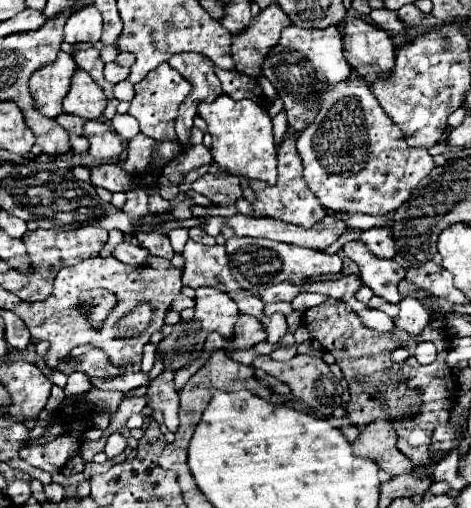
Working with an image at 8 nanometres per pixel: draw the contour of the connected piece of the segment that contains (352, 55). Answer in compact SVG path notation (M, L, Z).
M360 16L344 18L344 56L350 66L368 82L380 72L390 72L394 66L394 42L376 24L364 22Z

